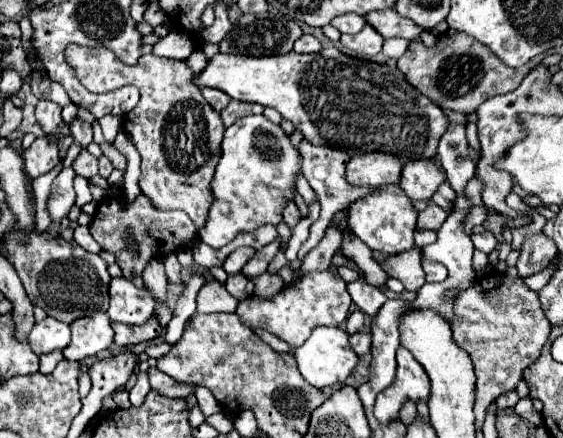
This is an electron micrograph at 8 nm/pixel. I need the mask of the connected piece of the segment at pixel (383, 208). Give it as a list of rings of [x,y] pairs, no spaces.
[[[380,185],[374,193],[354,201],[348,209],[348,225],[352,227],[354,235],[362,239],[370,249],[388,255],[398,255],[414,247],[416,219],[418,211],[412,205],[412,199],[398,185]]]

